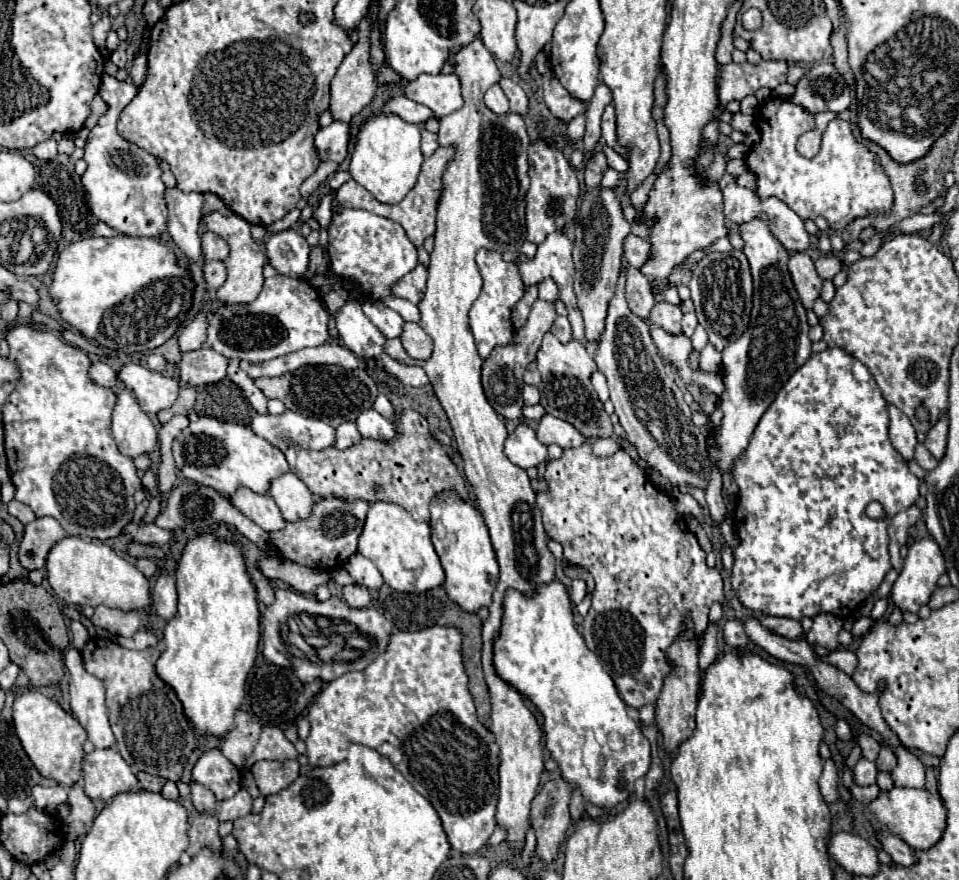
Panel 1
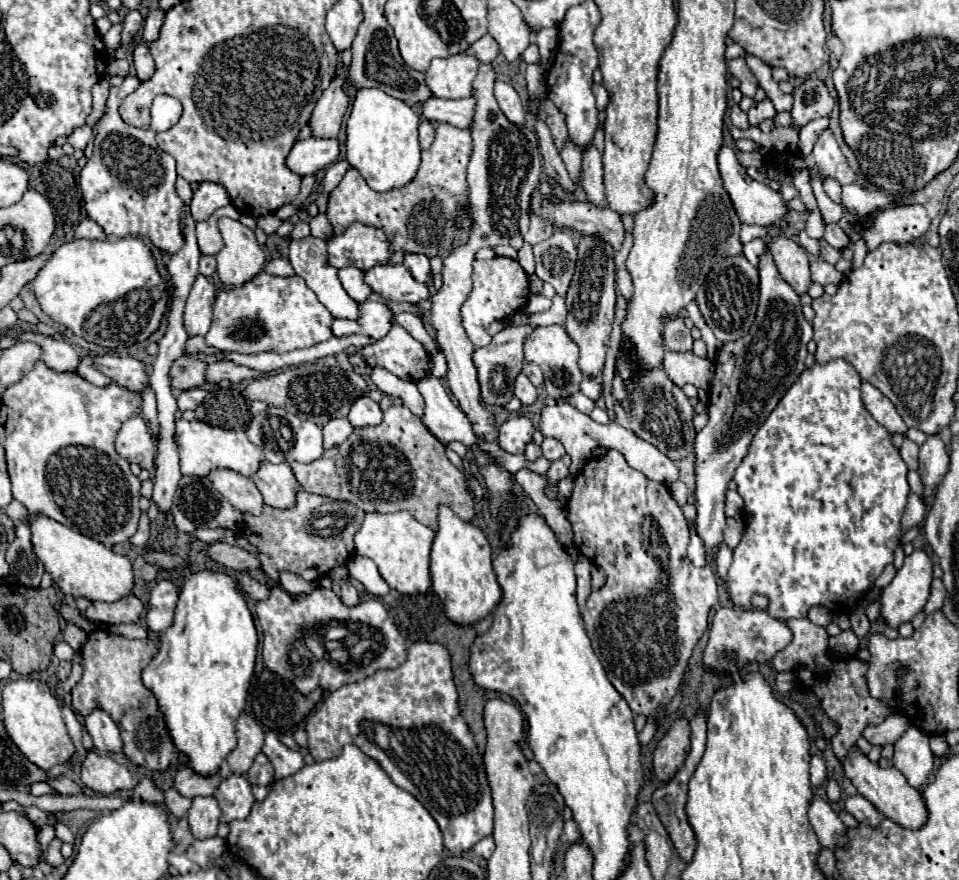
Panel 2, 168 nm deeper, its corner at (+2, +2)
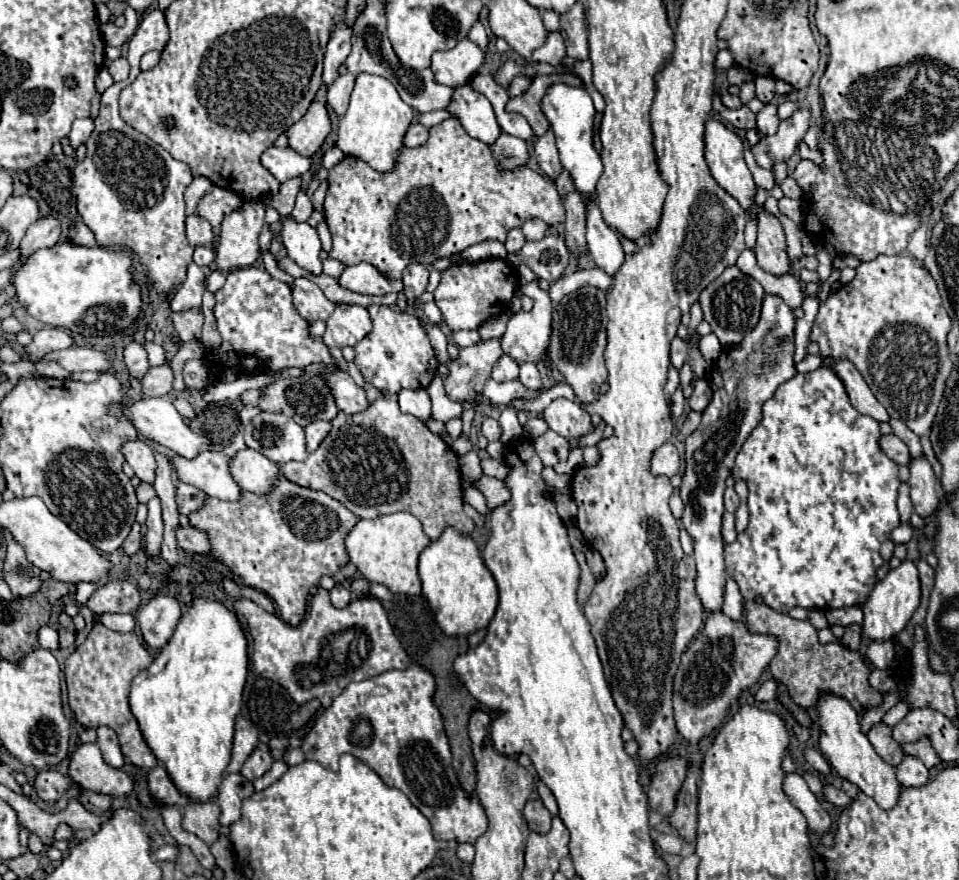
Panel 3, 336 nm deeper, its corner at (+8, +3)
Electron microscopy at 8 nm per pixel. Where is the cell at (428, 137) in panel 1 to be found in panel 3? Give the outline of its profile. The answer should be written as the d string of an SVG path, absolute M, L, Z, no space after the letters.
M412 123L406 131L406 137L404 137L404 145L406 147L420 147L428 141L428 129L420 123Z

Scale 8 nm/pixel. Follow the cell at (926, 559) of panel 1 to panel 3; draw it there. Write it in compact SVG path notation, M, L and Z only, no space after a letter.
M902 561L898 569L890 569L884 579L880 579L874 589L870 591L862 611L862 635L870 641L892 641L900 631L904 631L906 623L914 615L914 611L920 605L920 581L918 581L918 569L912 561Z

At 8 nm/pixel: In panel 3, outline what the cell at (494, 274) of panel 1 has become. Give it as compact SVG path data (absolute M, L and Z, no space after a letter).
M490 259L478 263L454 263L446 271L442 271L442 281L434 289L434 301L440 307L442 317L452 331L458 329L472 331L478 329L482 321L498 313L504 313L516 289L518 289L516 269L502 259Z

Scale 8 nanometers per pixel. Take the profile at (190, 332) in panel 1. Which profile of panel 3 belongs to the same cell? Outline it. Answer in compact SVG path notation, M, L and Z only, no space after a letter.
M196 263L188 265L188 277L184 281L184 285L178 289L178 293L174 295L174 299L170 301L170 309L172 311L184 311L190 307L200 307L202 305L202 293L206 291L206 275L202 271L202 267L198 267Z

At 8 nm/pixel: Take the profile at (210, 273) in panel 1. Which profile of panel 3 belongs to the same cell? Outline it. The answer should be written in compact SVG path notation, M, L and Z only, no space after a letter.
M196 247L194 249L194 263L198 263L200 267L210 267L214 263L214 249L212 247Z

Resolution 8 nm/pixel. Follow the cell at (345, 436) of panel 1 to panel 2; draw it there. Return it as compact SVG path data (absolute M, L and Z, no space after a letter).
M336 418L328 424L324 424L322 432L324 432L324 448L332 448L342 444L350 434L352 434L352 424L346 418Z

